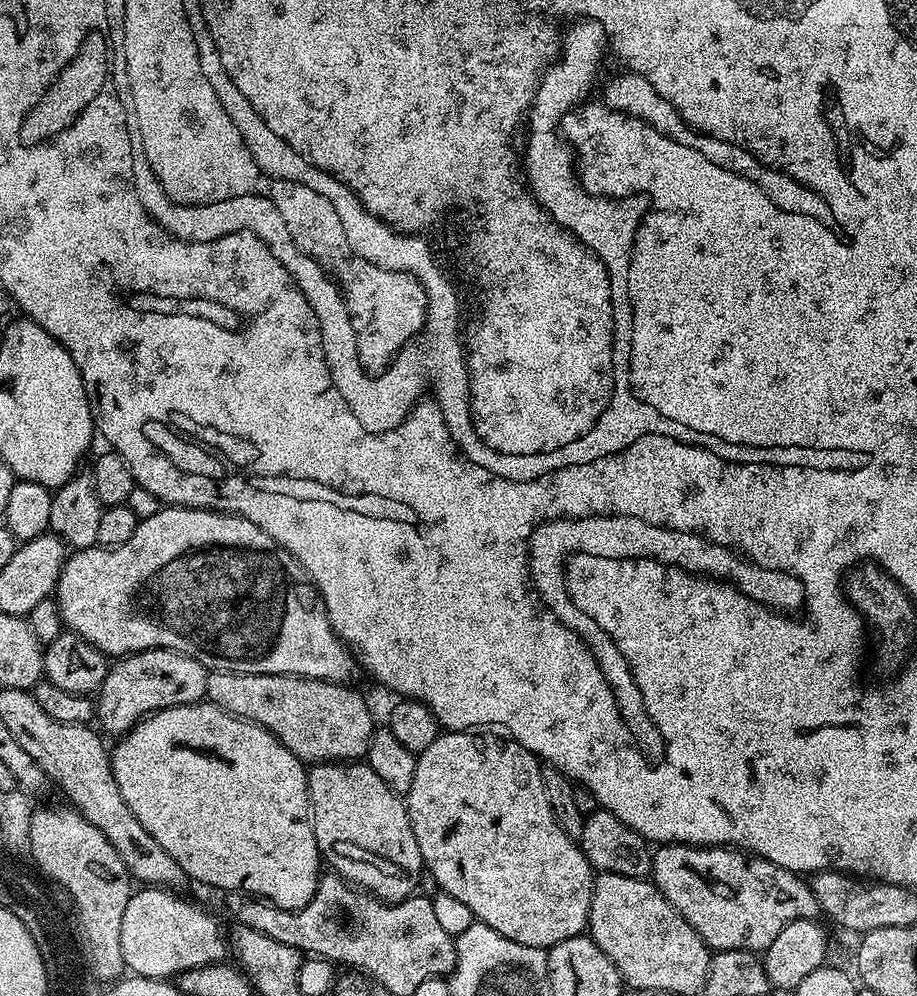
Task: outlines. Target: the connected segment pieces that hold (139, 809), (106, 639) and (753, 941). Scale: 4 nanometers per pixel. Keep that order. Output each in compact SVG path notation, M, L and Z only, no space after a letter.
M201 702L201 703L199 703L199 704L183 704L183 705L182 705L182 706L174 706L174 707L173 707L173 708L164 708L164 709L163 709L163 710L162 710L162 711L161 711L161 712L153 712L153 713L152 713L152 715L150 715L150 716L145 716L145 717L144 717L144 719L143 719L143 720L141 720L141 721L140 721L140 723L139 723L139 724L137 724L137 725L136 725L136 727L135 727L135 728L132 728L132 729L131 729L131 730L129 730L129 732L126 732L126 733L123 733L123 735L121 735L121 736L120 736L120 737L119 737L119 739L117 739L117 740L120 740L120 741L118 741L118 742L117 742L117 744L116 744L116 748L115 748L115 744L114 744L114 747L113 747L113 748L112 748L112 749L111 749L111 752L110 752L110 755L111 755L111 758L112 758L112 769L113 769L113 770L114 770L114 778L115 778L115 779L116 779L116 781L117 781L117 782L118 782L118 790L122 790L122 798L126 798L126 806L130 806L130 810L131 810L131 811L132 811L132 813L133 813L133 814L134 814L134 818L138 818L138 822L142 822L142 826L146 826L146 831L147 831L147 832L148 832L148 833L149 833L149 834L151 834L151 836L153 836L153 837L154 837L154 839L156 839L156 841L158 841L158 842L159 842L159 843L160 843L160 845L161 845L161 846L162 846L162 850L166 850L166 854L170 854L170 858L174 858L174 862L178 862L178 866L182 866L182 870L183 870L183 871L184 871L184 872L185 872L185 873L186 873L186 874L187 874L187 875L188 875L188 879L189 879L189 881L192 881L192 882L195 882L195 880L197 880L197 882L198 882L198 883L200 883L200 884L209 884L209 886L210 886L210 887L212 887L212 888L221 888L221 890L222 890L222 891L224 891L224 892L244 892L244 893L240 893L240 894L247 894L247 895L248 895L248 896L249 896L249 897L252 897L252 898L259 898L259 899L261 899L261 900L263 900L263 901L265 901L265 902L267 902L267 903L269 903L269 904L274 904L274 905L276 905L276 907L278 907L278 908L290 908L290 909L293 909L293 910L295 910L295 909L298 909L298 908L301 908L301 907L302 907L302 906L306 906L306 902L310 902L310 898L314 898L314 890L315 890L315 889L316 889L316 883L317 883L317 882L318 882L318 881L319 881L319 880L320 880L320 878L321 878L321 875L322 875L322 857L321 857L321 855L320 855L320 851L319 851L319 850L318 850L318 842L317 842L317 841L316 841L316 839L315 839L315 838L314 838L314 830L313 830L313 829L312 829L312 814L311 814L311 811L310 811L310 805L309 805L309 802L308 802L308 774L307 774L307 771L306 771L306 768L305 768L305 765L304 765L304 764L303 764L303 763L302 763L302 762L301 762L301 760L299 760L299 759L298 759L298 758L297 758L297 757L296 757L296 756L295 756L295 754L293 754L293 752L291 752L291 751L290 751L290 750L286 750L286 746L285 746L285 745L284 745L284 743L283 743L283 742L282 742L282 741L280 741L280 740L279 740L279 738L277 738L277 736L275 736L275 734L274 734L274 733L272 733L272 732L268 732L268 731L267 731L267 730L265 730L265 728L264 728L264 727L262 727L262 725L261 725L261 724L254 724L254 723L252 723L252 721L250 721L250 720L242 720L242 719L240 719L240 717L238 717L238 716L232 716L232 715L231 715L231 714L229 714L229 713L228 713L228 712L224 712L224 711L223 711L223 710L221 710L221 708L219 708L219 706L218 706L218 705L216 705L216 704L213 704L213 703L211 703L211 702Z
M164 506L152 517L139 521L134 530L134 538L117 548L81 548L73 551L64 561L60 572L60 581L56 584L54 599L60 606L60 618L63 627L74 632L86 642L109 658L123 658L133 652L145 652L151 648L172 648L176 652L194 658L214 672L239 672L246 674L278 674L279 676L305 676L315 680L328 680L331 684L351 681L354 657L348 647L336 637L336 631L330 626L328 611L324 599L315 584L308 579L302 565L270 534L266 534L254 522L241 516L232 516L228 512L211 512L208 508L182 508Z
M661 844L652 853L650 879L670 902L670 906L674 906L674 910L678 910L678 914L682 914L682 918L694 926L702 942L716 952L746 950L763 953L790 922L816 920L821 915L811 883L803 875L786 870L755 854L727 846L701 848L695 844Z

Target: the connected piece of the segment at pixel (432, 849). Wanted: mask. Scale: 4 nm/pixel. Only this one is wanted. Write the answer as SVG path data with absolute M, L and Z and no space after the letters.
M444 730L434 742L430 742L430 746L426 746L426 750L418 753L414 766L414 782L410 782L410 790L406 797L410 826L414 830L414 838L418 838L418 850L424 859L424 867L437 878L439 891L454 894L454 898L459 898L475 914L479 923L498 930L502 938L510 938L510 942L522 942L522 946L547 950L566 938L581 935L587 929L594 870L582 854L579 843L571 840L562 830L562 826L558 826L550 810L550 802L546 798L542 782L542 764L537 756L523 748L517 740L511 738L495 740L492 736L480 735L484 734L476 730L463 732Z

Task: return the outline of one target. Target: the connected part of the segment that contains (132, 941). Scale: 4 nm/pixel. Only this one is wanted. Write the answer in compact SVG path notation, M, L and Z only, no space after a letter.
M144 886L133 891L130 902L126 902L126 914L122 914L122 958L129 973L168 980L191 968L219 964L229 952L230 944L219 922L202 905L183 900L175 891Z

